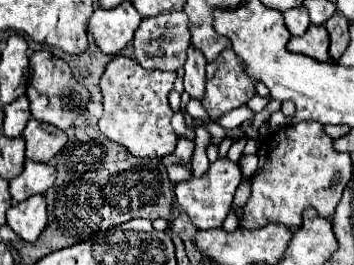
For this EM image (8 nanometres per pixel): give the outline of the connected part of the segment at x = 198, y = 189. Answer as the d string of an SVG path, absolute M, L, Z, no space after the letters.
M220 157L214 163L210 163L206 175L200 175L200 177L190 175L186 181L176 183L174 195L176 195L178 205L190 215L192 223L198 229L216 229L216 227L222 227L222 223L230 211L234 191L240 185L240 181L242 181L240 167L234 161L230 161L228 157Z

